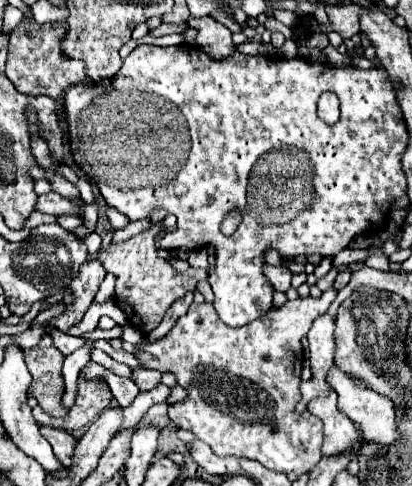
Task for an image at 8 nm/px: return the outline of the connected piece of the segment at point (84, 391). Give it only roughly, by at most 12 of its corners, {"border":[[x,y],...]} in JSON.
{"border":[[78,376],[78,398],[66,418],[38,406],[36,422],[66,432],[88,426],[110,406],[104,380]]}

